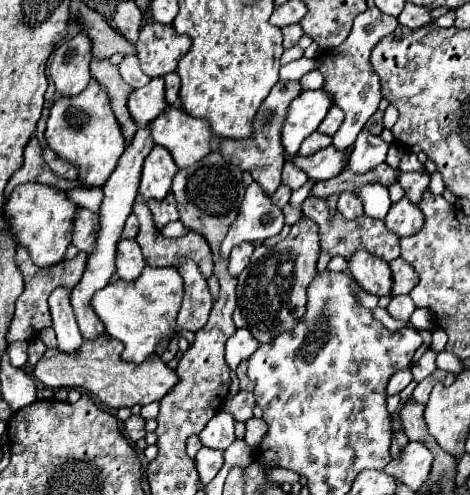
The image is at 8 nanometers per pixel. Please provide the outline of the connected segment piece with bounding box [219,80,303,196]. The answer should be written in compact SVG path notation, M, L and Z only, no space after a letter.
M291 80L291 82L277 82L269 96L261 102L255 118L253 118L253 134L249 138L243 140L231 140L231 138L221 138L219 142L219 152L223 154L223 158L227 162L239 162L241 170L249 170L253 174L253 180L269 194L273 196L275 190L281 184L281 170L285 164L285 150L281 144L281 130L285 124L285 114L289 110L289 104L293 102L293 98L297 98L301 94L301 84L299 80Z

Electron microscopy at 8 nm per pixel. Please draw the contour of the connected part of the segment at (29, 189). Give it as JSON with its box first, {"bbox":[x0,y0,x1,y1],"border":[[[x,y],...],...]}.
{"bbox":[5,182,79,266],"border":[[[27,182],[13,190],[5,206],[5,220],[9,224],[9,232],[15,236],[15,242],[29,248],[29,254],[37,266],[53,266],[65,258],[67,246],[71,244],[77,208],[79,206],[71,202],[63,190],[47,184]]]}

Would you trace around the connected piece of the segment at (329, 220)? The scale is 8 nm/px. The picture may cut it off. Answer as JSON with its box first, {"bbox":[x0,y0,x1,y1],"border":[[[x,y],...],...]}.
{"bbox":[301,196,399,262],"border":[[[309,196],[303,204],[301,210],[307,218],[315,220],[319,226],[319,234],[321,234],[321,250],[329,252],[331,256],[343,256],[345,260],[349,260],[357,250],[367,250],[373,256],[379,256],[387,262],[399,258],[399,236],[389,232],[383,220],[375,220],[369,216],[359,216],[355,220],[345,220],[339,212],[329,212],[329,204],[327,198],[317,198],[317,196]]]}

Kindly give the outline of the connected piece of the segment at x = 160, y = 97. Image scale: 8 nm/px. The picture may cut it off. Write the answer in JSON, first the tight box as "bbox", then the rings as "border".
{"bbox":[129,78,167,126],"border":[[[153,78],[145,88],[137,88],[129,96],[129,112],[137,126],[149,124],[167,108],[163,78]]]}

